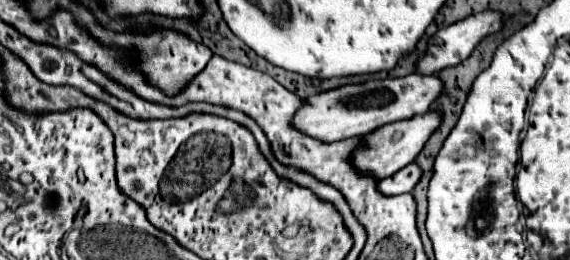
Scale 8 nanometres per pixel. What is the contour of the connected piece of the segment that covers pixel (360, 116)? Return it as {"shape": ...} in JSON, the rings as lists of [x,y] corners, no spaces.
{"shape":[[[419,73],[399,79],[371,79],[365,83],[349,83],[331,91],[323,91],[305,99],[295,111],[291,125],[321,143],[335,143],[357,135],[367,135],[385,123],[405,121],[415,115],[427,113],[431,101],[439,97],[439,77],[423,77]]]}

